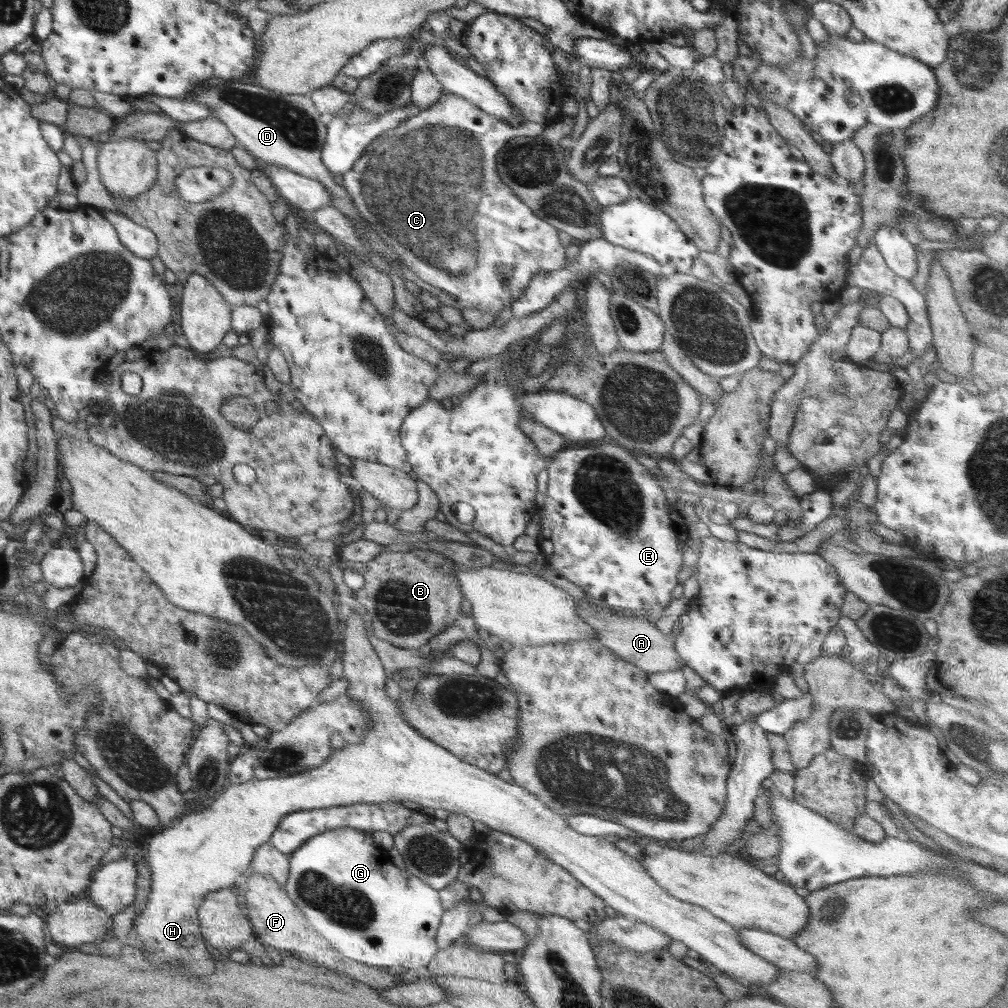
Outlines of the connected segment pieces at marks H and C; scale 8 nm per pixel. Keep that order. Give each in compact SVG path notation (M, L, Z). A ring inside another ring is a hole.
M352 611L351 614L343 619L344 632L341 648L344 655L344 669L342 674L343 677L348 680L348 689L346 690L345 695L348 696L350 700L354 700L354 702L362 704L362 708L366 708L366 712L368 712L368 716L370 716L370 724L372 724L370 725L370 729L366 729L366 731L364 731L362 739L360 739L358 743L348 743L344 745L342 749L336 749L332 751L332 753L330 753L330 759L328 759L328 761L324 761L322 765L318 765L316 768L304 770L304 772L296 775L269 778L264 780L252 778L242 784L228 784L221 792L220 796L218 796L218 798L215 799L208 808L203 809L202 812L193 812L189 815L183 816L181 819L176 820L172 826L169 826L168 829L165 829L152 837L149 843L148 854L146 855L148 858L146 862L149 865L149 868L152 870L152 894L149 896L149 899L146 900L144 908L137 908L133 923L138 936L138 949L142 949L142 953L144 953L144 959L146 959L146 961L150 961L150 963L154 963L160 967L166 967L166 965L174 965L174 963L176 963L176 965L182 965L182 967L184 967L184 969L186 969L190 975L194 975L194 977L200 977L200 975L208 975L214 971L215 959L212 957L210 952L208 952L206 948L207 943L205 942L200 932L198 907L200 907L200 903L202 903L204 897L210 894L210 892L222 888L233 887L234 881L236 881L236 879L242 875L242 873L244 873L247 868L250 867L249 864L252 862L252 858L254 858L256 849L262 846L262 844L266 843L266 841L270 840L272 833L274 833L278 823L280 823L280 819L282 819L284 815L294 811L326 807L330 808L340 805L372 803L378 804L382 802L398 802L410 800L414 803L419 803L422 805L422 808L428 807L432 809L442 809L450 813L462 813L463 815L470 817L473 821L479 820L493 830L498 830L500 832L510 834L516 838L519 838L520 840L526 841L532 846L535 846L540 852L542 852L542 854L544 854L544 856L546 856L546 858L549 858L556 864L562 866L562 868L565 868L568 872L570 872L572 876L574 876L574 878L576 878L576 880L580 881L584 886L588 887L592 892L594 892L594 894L596 894L596 896L602 898L602 900L604 900L608 906L614 908L616 912L624 916L634 917L636 920L640 920L640 922L644 922L644 924L648 924L648 926L656 928L656 930L666 932L670 938L674 940L680 940L680 942L683 942L688 948L698 952L701 958L705 959L715 971L719 971L727 975L732 975L736 978L745 978L751 983L752 987L757 986L758 984L770 984L772 980L776 980L776 976L782 972L782 969L776 965L775 962L772 963L769 960L762 958L760 955L754 954L754 952L750 951L748 947L742 945L742 941L740 941L740 937L738 937L738 928L734 928L734 926L724 922L724 920L721 918L714 916L710 911L707 911L701 906L678 900L678 898L670 895L670 893L667 893L666 890L660 887L660 885L658 885L658 883L652 879L650 875L648 875L648 871L644 869L644 865L642 865L638 859L630 857L628 854L618 849L614 843L604 839L603 837L596 835L585 835L579 833L576 829L570 828L570 825L568 824L565 817L562 817L556 814L550 808L547 808L544 804L542 804L541 800L538 799L535 794L528 792L528 790L522 788L516 783L510 784L510 782L504 781L502 778L499 778L497 774L492 774L489 771L475 767L473 764L468 764L466 761L458 759L457 756L454 756L453 752L450 752L448 749L434 743L434 741L428 739L428 737L420 735L420 731L416 731L416 729L414 729L414 727L412 727L412 725L410 725L410 723L404 719L404 715L402 715L402 711L398 709L396 701L392 700L392 698L386 695L386 672L384 671L383 665L375 653L372 644L370 644L370 640L368 639L369 629L366 629L366 624L364 624L362 616L360 616L360 613L358 614L356 611Z
M445 93L438 99L438 104L430 106L416 112L414 116L410 116L397 128L392 128L389 131L382 133L377 139L374 139L361 157L354 163L354 166L345 172L342 176L344 187L353 204L359 210L360 214L372 226L374 233L379 235L385 242L396 252L399 258L420 280L448 292L455 297L460 305L460 308L477 307L483 311L490 311L498 313L506 306L511 306L514 300L518 300L519 296L528 288L530 280L540 273L547 273L558 270L564 267L567 263L564 246L560 243L558 238L558 229L554 225L542 220L527 204L524 204L518 196L500 179L498 171L496 171L496 156L498 152L506 146L508 140L518 138L518 136L533 136L536 133L544 132L546 126L536 125L534 123L513 127L507 122L491 116L489 113L483 112L477 108L473 102L466 100L466 98L451 93ZM456 194L458 194L458 202L460 204L460 222L458 222L458 204L456 204ZM470 200L470 202L464 202ZM446 224L446 226L444 226Z

